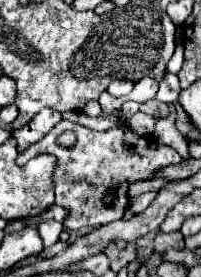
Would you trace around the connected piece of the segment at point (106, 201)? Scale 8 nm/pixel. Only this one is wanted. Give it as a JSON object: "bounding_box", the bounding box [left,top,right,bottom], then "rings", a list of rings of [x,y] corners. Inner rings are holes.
{"bounding_box":[16,120,182,230],"rings":[[[62,120],[40,142],[20,152],[16,164],[24,166],[30,158],[38,154],[56,156],[52,182],[56,192],[56,204],[70,210],[70,216],[64,222],[64,228],[68,230],[80,230],[84,226],[102,226],[120,220],[128,210],[128,186],[132,182],[148,180],[158,168],[182,162],[182,156],[178,152],[172,152],[170,146],[158,144],[152,136],[136,134],[124,122],[116,124],[106,132],[98,132],[88,126]],[[66,130],[76,134],[76,142],[70,148],[58,144],[58,136]]]}

